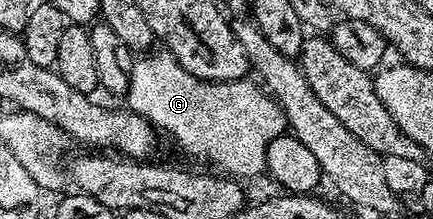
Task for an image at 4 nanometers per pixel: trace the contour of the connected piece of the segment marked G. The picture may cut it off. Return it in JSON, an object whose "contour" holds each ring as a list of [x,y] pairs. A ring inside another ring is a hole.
{"contour":[[[158,51],[134,61],[132,82],[124,97],[125,103],[130,103],[127,104],[129,111],[137,112],[155,129],[162,131],[163,128],[168,135],[174,136],[175,142],[188,155],[223,168],[218,170],[231,177],[263,175],[267,144],[288,128],[277,101],[257,83],[249,84],[246,78],[218,83],[202,81],[186,73],[170,52]]]}

